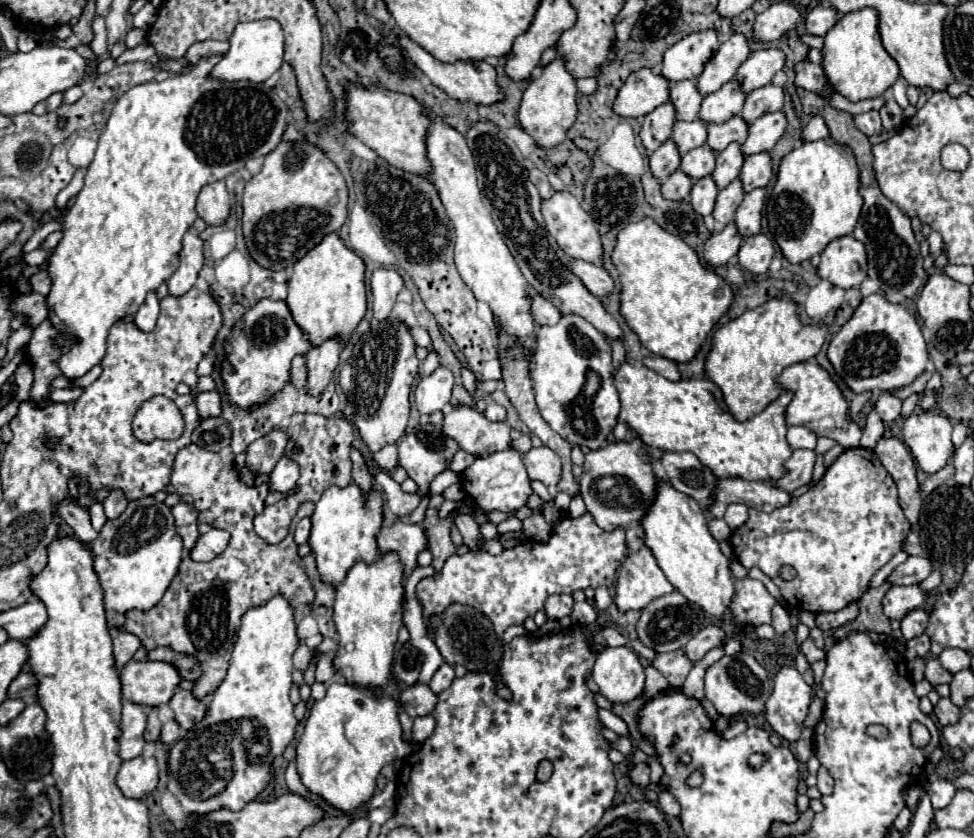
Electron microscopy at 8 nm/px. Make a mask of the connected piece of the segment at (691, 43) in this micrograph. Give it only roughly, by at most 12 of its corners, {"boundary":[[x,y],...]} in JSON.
{"boundary":[[717,31],[687,35],[663,55],[667,81],[697,79],[719,49]]}

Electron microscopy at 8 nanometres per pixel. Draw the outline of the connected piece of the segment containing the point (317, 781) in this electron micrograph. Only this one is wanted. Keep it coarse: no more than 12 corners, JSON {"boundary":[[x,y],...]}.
{"boundary":[[331,683],[297,745],[297,773],[357,811],[409,757],[399,707]]}

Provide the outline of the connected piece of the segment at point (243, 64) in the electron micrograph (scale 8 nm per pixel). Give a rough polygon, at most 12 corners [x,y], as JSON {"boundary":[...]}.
{"boundary":[[275,19],[239,23],[209,77],[263,83],[283,63]]}

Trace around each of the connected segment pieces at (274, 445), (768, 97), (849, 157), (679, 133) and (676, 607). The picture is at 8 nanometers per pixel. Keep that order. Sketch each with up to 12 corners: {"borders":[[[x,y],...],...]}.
{"borders":[[[281,429],[253,441],[245,465],[253,475],[271,473],[283,457]],[[765,85],[747,93],[741,117],[757,117],[783,107],[783,89]],[[827,137],[781,159],[767,223],[789,263],[851,235],[853,151]],[[699,119],[677,121],[671,139],[683,155],[707,141]],[[679,591],[653,599],[635,625],[657,653],[683,649],[705,613]]]}

